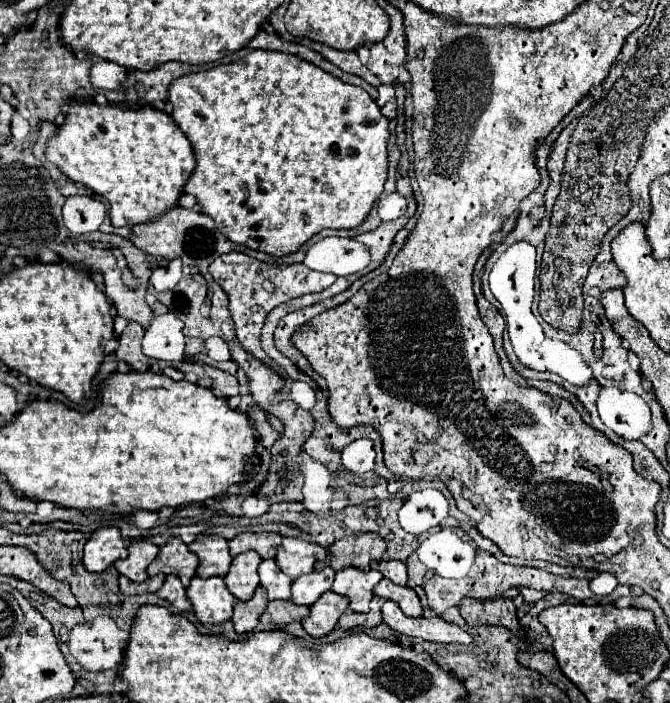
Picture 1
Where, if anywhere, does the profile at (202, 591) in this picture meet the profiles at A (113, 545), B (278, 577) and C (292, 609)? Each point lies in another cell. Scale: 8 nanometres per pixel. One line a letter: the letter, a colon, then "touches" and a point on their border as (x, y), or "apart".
A: apart
B: apart
C: apart

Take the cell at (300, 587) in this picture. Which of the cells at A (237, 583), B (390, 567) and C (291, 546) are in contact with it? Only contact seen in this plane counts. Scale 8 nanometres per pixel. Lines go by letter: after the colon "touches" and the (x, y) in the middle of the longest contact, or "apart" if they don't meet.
A: apart
B: apart
C: touches (302, 574)

